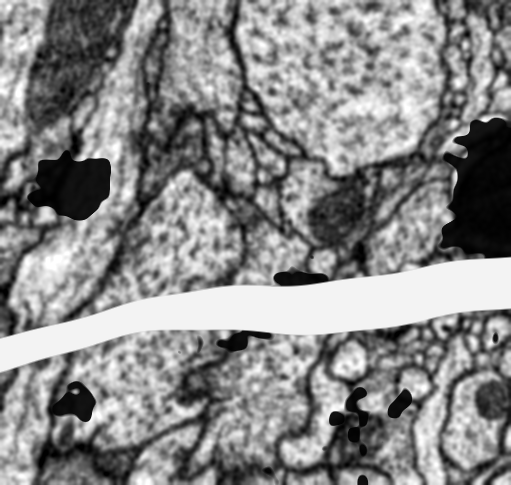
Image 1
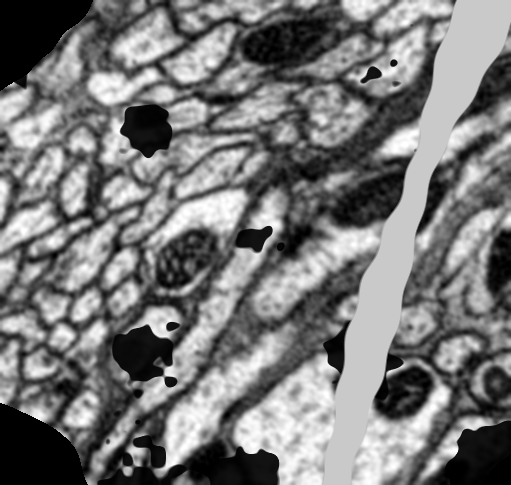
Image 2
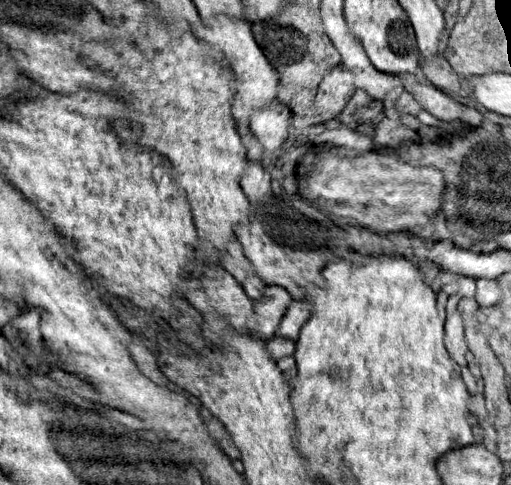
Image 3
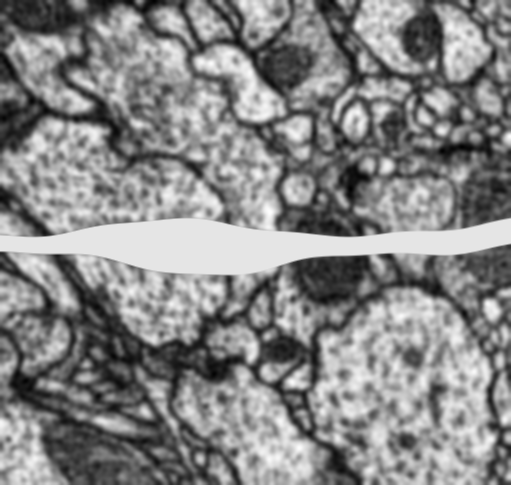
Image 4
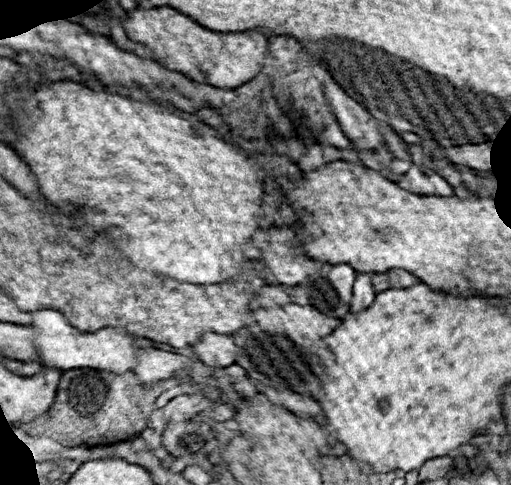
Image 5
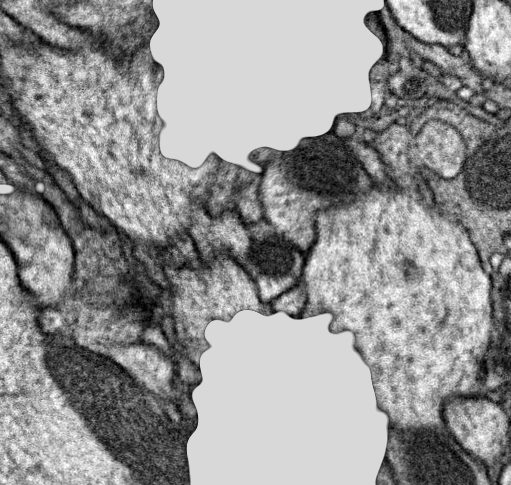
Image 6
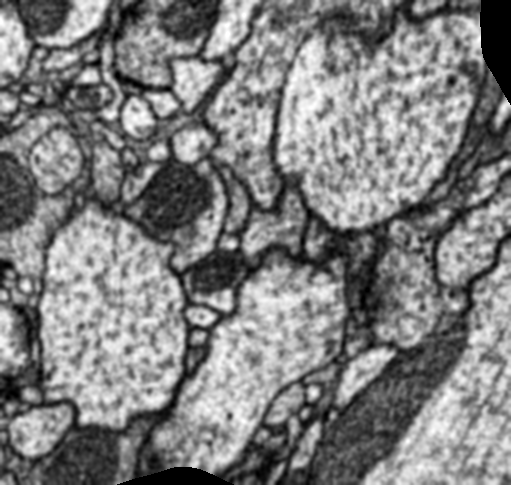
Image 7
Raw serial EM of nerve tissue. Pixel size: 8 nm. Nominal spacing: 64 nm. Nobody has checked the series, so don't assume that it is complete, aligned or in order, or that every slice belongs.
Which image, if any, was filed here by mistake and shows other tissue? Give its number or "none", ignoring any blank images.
2

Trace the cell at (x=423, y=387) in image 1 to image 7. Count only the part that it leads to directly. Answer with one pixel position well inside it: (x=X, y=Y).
(x=137, y=122)

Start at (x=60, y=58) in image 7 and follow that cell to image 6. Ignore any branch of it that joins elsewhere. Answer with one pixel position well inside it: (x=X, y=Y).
(x=440, y=57)

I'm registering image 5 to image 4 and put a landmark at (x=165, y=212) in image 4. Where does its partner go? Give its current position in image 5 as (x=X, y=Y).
(x=187, y=223)

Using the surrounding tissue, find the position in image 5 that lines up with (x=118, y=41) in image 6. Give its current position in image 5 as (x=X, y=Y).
(x=50, y=208)

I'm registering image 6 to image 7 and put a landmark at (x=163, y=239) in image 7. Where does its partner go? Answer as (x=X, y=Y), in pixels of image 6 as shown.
(x=328, y=204)

